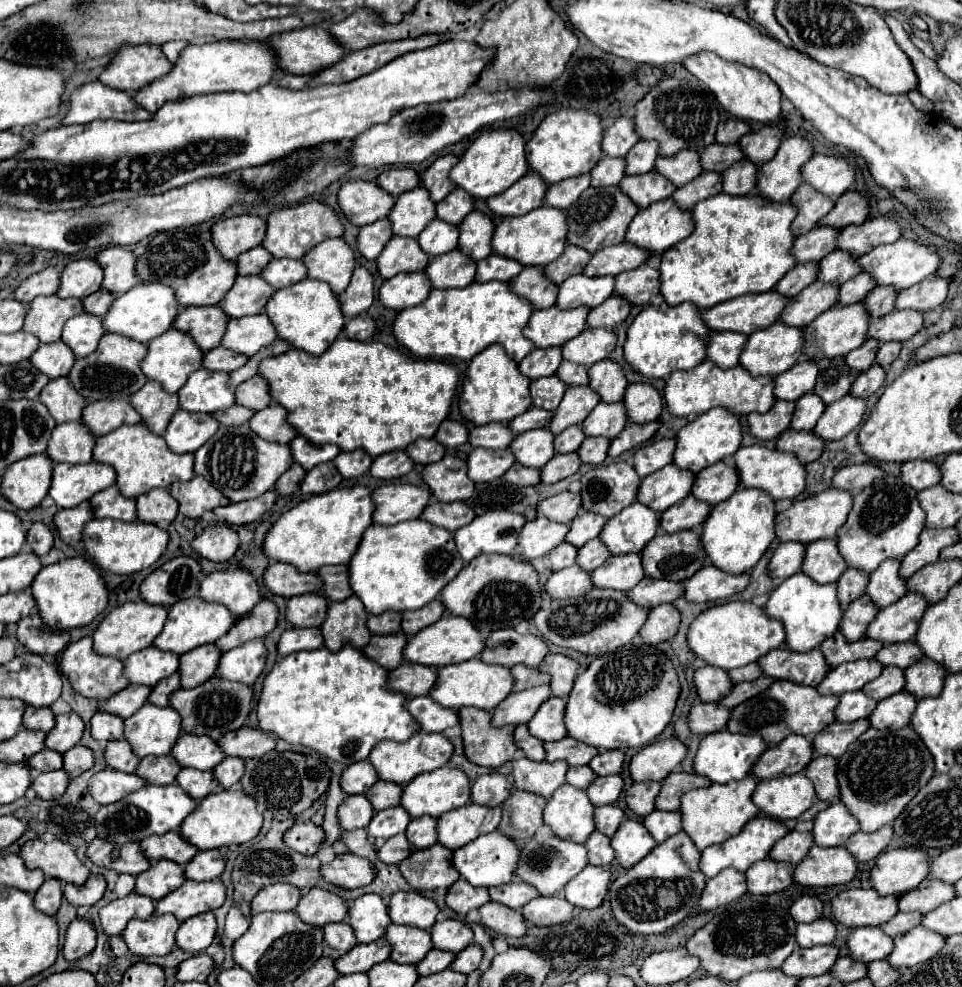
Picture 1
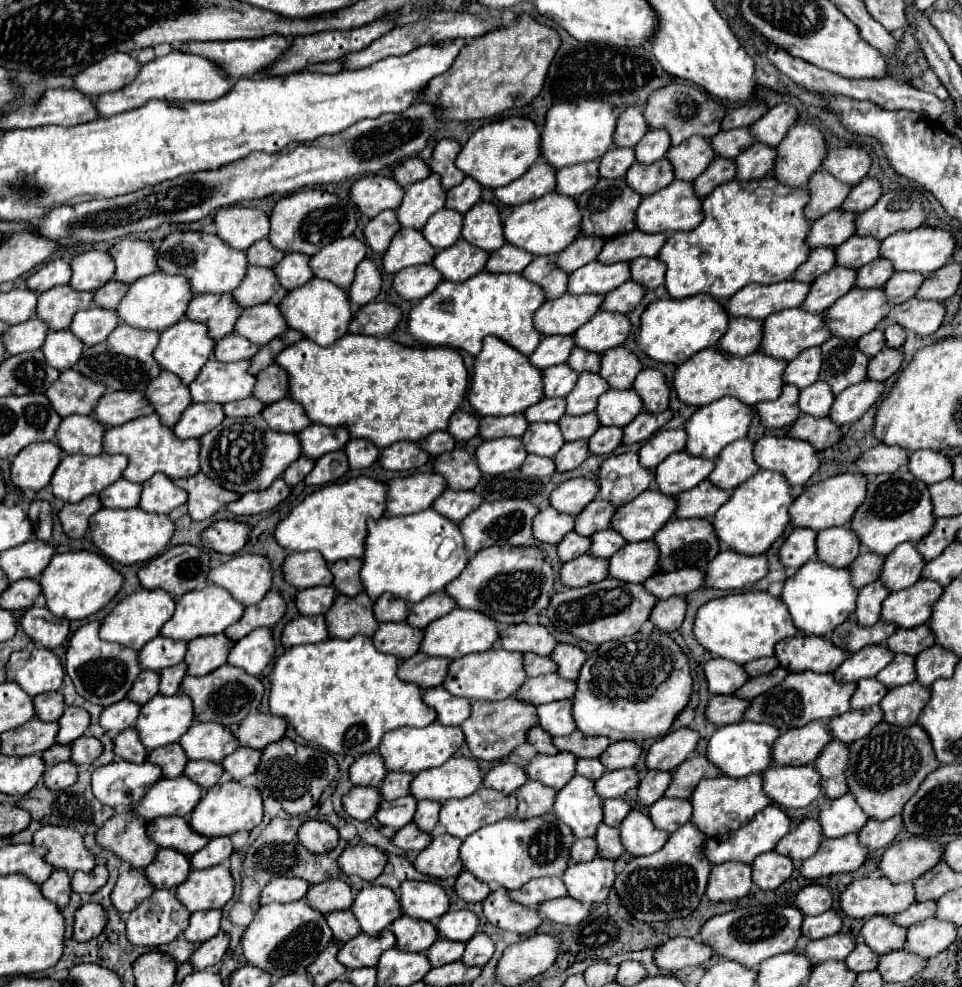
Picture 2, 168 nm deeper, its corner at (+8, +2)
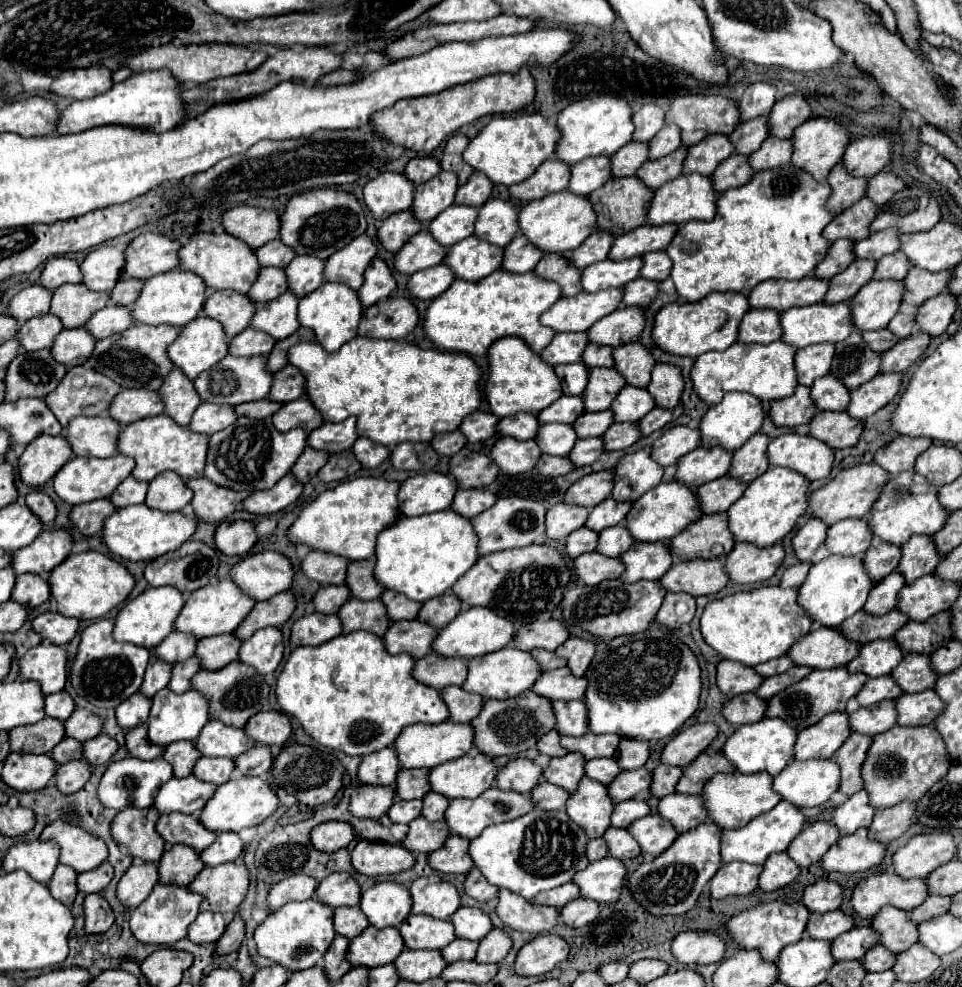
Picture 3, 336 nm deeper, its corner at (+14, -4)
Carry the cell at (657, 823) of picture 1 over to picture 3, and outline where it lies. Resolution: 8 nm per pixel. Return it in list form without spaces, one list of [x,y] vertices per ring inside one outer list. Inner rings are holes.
[[[671,793],[659,801],[659,815],[669,819],[677,833],[685,833],[695,829],[697,825],[707,821],[705,801],[701,795],[685,795],[685,793]]]

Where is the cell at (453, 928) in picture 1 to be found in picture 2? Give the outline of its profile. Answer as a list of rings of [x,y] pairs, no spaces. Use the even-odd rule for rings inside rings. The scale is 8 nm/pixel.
[[[463,909],[463,911],[447,911],[445,915],[441,915],[435,927],[439,931],[439,937],[465,943],[477,933],[477,925],[479,919],[471,911]]]

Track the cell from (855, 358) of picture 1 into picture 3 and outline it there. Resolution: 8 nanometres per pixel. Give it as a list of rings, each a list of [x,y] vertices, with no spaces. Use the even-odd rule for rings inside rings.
[[[879,329],[879,331],[865,331],[863,339],[869,343],[869,347],[877,353],[885,353],[887,349],[891,349],[899,337],[895,333],[889,333],[889,329]]]

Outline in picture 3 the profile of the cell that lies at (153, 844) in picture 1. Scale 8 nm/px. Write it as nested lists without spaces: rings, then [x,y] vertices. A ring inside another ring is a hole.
[[[169,813],[169,815],[161,815],[161,819],[157,821],[157,833],[169,843],[181,843],[181,845],[189,845],[195,851],[203,851],[205,847],[209,847],[217,833],[205,829],[201,825],[201,821],[193,815],[185,815],[185,813]]]

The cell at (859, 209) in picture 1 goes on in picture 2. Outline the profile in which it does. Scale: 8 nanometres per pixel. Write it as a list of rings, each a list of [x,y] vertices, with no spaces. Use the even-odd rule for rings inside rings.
[[[865,177],[861,183],[857,183],[851,189],[851,193],[847,195],[847,199],[839,207],[839,211],[851,211],[851,213],[867,211],[869,207],[875,205],[875,201],[879,197],[881,197],[881,185],[879,185],[879,181],[875,181],[871,177]]]

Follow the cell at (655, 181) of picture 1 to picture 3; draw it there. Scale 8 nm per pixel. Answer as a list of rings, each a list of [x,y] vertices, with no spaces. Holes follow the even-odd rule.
[[[681,145],[679,149],[675,149],[673,153],[669,153],[667,157],[661,159],[649,159],[639,171],[637,177],[651,189],[661,187],[663,183],[679,177],[683,173],[683,161],[687,157],[687,149],[685,145]]]

